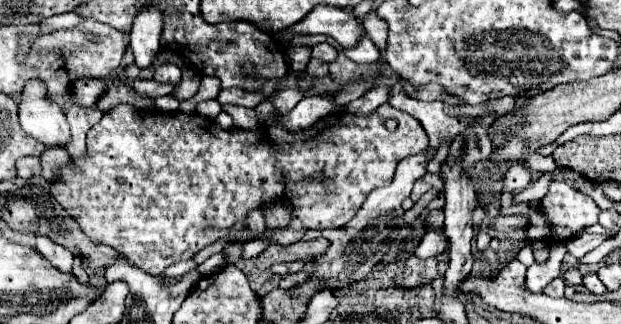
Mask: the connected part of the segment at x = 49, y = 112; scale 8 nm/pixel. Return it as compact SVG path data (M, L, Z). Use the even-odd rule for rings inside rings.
M34 81L26 85L18 113L22 129L46 147L68 147L72 141L66 115L54 101L46 99L46 87L42 83Z

